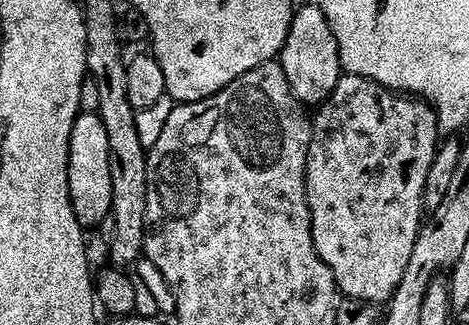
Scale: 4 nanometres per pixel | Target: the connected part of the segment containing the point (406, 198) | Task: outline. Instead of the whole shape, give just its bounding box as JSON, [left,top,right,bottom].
[303,75,439,306]

